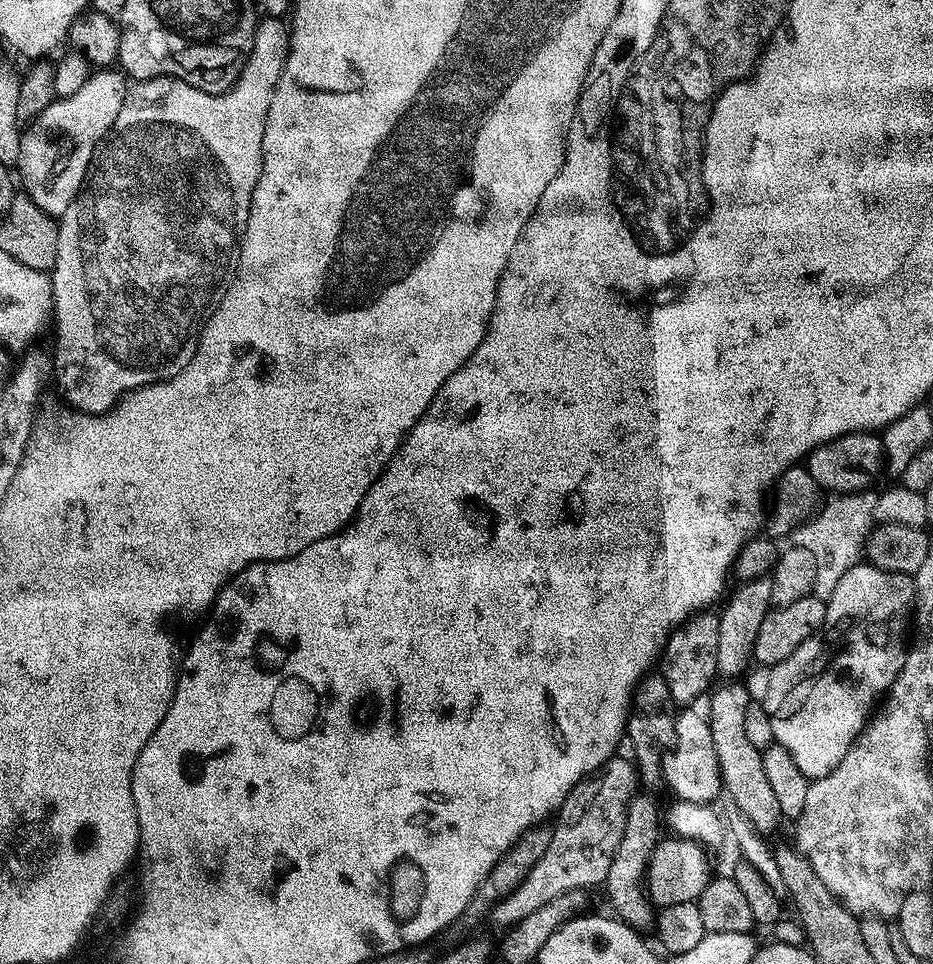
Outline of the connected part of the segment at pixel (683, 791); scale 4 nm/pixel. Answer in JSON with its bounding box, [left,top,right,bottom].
[662,706,722,805]

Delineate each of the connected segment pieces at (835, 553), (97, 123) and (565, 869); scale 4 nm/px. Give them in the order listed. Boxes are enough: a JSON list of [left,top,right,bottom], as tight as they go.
[[790,490,877,601],[18,71,129,216],[491,755,638,926]]

